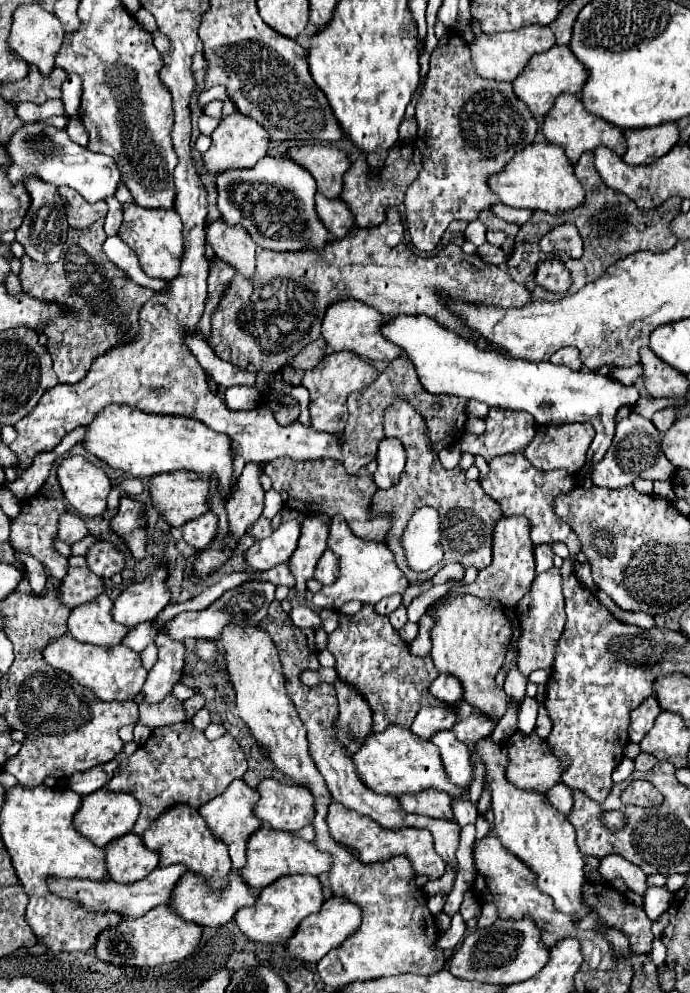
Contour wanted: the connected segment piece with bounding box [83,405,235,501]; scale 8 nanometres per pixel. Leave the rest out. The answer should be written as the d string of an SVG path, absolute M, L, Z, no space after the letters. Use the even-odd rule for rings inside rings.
M109 405L95 423L89 425L89 431L83 439L85 449L105 461L113 469L131 473L133 477L149 477L155 473L171 471L191 471L199 477L217 479L223 501L229 501L233 487L233 451L231 437L209 429L205 423L179 417L179 415L153 415L129 405Z

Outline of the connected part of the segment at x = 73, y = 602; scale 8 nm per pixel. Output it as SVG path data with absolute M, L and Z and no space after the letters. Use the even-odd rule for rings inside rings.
M69 557L69 573L61 581L59 595L69 609L81 605L87 599L95 599L103 593L103 579L93 575L83 557Z

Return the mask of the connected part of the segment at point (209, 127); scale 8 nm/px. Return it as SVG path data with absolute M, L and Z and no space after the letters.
M201 115L201 119L199 119L199 131L203 135L211 135L215 131L215 127L219 125L219 121L221 119L215 119L215 117L209 117L209 115Z

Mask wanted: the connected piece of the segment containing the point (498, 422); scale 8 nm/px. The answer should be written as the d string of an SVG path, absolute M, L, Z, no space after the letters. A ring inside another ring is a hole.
M491 407L485 417L487 429L483 435L463 437L461 451L483 455L487 461L497 455L523 451L535 436L533 417L525 411Z

